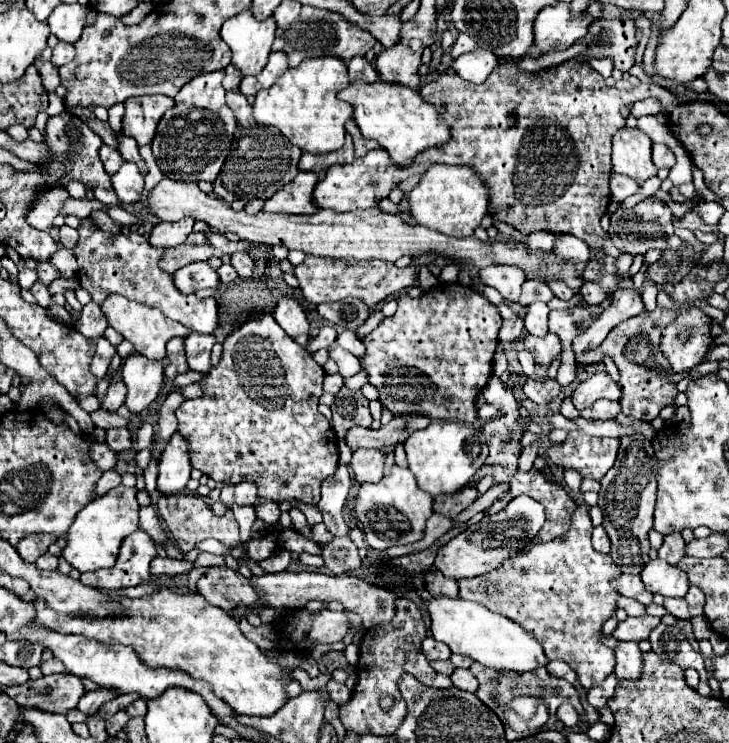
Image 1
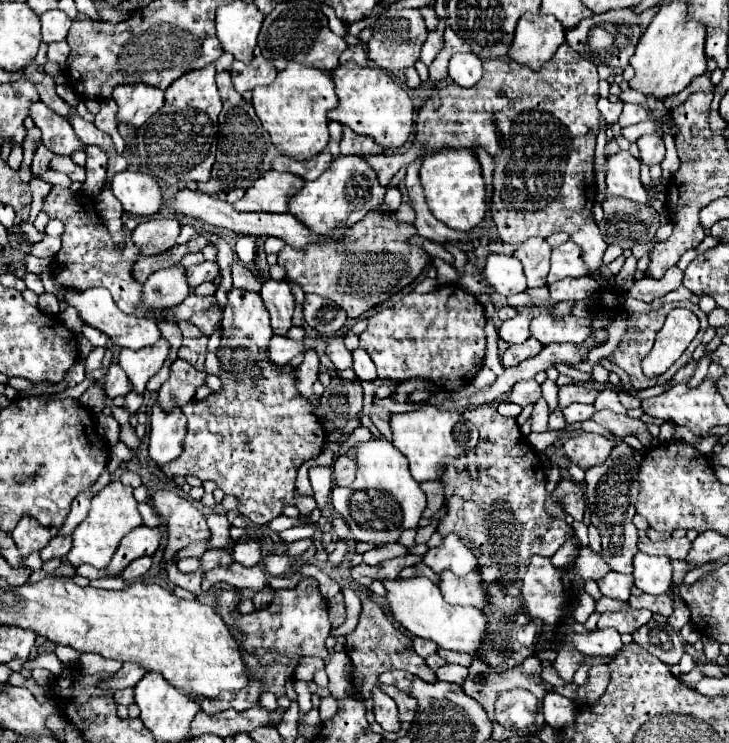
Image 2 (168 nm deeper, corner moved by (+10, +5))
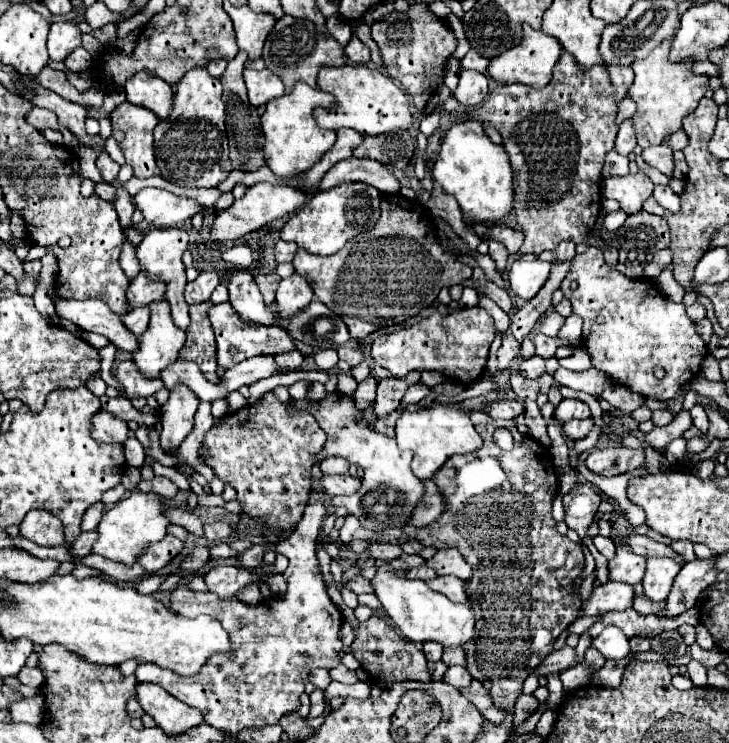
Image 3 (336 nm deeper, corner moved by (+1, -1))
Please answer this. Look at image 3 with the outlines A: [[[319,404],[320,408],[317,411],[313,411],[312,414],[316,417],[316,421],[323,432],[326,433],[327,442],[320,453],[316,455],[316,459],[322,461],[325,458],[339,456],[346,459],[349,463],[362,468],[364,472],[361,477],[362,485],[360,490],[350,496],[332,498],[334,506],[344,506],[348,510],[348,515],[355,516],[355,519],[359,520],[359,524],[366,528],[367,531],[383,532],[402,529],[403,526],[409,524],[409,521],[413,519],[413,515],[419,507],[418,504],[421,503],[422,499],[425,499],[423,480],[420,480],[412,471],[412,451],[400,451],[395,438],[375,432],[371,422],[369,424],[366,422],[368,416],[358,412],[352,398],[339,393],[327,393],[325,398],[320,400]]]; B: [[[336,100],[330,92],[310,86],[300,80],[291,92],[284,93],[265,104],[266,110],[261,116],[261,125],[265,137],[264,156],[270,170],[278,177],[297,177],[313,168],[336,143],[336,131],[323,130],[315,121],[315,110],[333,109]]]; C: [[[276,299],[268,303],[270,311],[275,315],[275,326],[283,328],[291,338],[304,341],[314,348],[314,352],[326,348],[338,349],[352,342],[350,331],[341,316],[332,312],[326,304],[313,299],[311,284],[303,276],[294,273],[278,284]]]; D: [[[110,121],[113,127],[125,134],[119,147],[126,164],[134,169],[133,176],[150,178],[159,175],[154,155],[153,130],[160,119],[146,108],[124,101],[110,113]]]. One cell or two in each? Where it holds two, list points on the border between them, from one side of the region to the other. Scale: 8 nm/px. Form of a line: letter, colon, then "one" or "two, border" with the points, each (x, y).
A: one
B: one
C: two, border (313, 299), (301, 311), (298, 311), (286, 320), (282, 320), (278, 316), (275, 301)
D: one

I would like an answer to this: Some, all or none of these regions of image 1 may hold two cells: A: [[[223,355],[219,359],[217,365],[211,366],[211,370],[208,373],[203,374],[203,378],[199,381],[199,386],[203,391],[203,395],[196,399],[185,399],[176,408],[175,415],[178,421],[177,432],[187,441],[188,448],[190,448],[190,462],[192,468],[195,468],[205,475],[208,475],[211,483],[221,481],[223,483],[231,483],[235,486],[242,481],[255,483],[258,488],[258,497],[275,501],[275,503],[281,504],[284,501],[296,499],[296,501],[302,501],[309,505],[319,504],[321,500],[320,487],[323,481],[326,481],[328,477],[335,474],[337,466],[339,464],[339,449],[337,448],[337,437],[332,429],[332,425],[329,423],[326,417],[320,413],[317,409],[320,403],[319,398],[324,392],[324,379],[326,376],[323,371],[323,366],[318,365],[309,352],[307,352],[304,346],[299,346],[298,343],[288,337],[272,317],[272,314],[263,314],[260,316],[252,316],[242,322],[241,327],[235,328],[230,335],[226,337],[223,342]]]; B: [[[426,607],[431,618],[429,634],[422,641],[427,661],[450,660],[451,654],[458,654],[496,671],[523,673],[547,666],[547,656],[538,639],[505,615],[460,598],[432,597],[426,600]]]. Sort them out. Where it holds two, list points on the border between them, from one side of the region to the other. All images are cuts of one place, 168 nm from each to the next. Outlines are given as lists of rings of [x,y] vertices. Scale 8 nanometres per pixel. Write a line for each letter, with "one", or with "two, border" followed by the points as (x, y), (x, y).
A: one
B: two, border (429, 632), (436, 640), (442, 641), (452, 653)

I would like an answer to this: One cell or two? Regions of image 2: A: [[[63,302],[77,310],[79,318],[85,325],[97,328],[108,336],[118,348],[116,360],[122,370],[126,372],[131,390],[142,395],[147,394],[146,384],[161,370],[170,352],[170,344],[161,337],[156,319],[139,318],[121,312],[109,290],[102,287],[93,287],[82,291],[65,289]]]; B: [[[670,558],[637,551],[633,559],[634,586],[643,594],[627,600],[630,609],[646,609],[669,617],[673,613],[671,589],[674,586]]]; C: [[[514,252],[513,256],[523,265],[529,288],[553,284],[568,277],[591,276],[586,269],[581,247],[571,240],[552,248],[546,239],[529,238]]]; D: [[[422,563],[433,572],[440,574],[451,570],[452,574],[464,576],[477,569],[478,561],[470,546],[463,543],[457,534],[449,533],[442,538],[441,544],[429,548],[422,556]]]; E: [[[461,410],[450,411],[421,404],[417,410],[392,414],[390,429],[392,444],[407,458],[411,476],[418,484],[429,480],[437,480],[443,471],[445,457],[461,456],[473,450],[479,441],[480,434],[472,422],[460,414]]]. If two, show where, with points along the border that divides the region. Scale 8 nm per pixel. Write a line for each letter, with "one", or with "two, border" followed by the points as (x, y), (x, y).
A: two, border (160, 337), (151, 345), (145, 347), (138, 349), (120, 348), (118, 350)
B: two, border (643, 593), (657, 594), (670, 593)
C: two, border (552, 248), (546, 275), (547, 284)
D: one
E: one

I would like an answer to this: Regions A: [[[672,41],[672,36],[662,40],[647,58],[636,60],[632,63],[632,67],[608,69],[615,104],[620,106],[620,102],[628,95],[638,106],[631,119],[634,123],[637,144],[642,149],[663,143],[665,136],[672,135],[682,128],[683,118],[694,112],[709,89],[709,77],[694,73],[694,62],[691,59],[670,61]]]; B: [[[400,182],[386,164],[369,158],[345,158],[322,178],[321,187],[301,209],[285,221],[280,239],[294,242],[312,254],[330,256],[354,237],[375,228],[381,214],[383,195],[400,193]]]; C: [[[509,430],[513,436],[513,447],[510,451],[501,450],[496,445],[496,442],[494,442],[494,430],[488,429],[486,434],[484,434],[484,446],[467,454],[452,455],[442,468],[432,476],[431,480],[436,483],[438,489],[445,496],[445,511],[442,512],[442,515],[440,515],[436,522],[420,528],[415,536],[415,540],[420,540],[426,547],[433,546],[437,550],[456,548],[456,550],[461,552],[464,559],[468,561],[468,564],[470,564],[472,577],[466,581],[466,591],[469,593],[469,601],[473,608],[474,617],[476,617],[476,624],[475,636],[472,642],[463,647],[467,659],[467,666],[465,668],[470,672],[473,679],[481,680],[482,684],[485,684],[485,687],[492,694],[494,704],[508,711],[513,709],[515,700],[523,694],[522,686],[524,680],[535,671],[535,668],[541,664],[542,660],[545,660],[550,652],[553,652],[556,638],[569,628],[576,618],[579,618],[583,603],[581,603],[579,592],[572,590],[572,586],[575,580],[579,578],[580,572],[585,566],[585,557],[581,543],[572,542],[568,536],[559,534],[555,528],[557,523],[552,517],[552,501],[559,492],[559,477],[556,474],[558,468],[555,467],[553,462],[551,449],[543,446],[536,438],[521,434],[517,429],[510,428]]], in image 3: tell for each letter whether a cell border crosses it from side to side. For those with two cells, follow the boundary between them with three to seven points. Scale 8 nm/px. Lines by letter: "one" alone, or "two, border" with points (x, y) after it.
A: two, border (632, 67), (634, 76), (626, 90), (627, 94)
B: two, border (319, 190), (345, 181), (362, 181), (373, 185), (383, 194)
C: one

